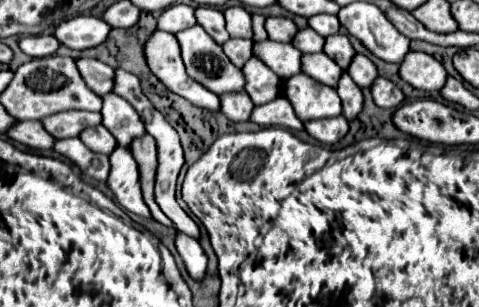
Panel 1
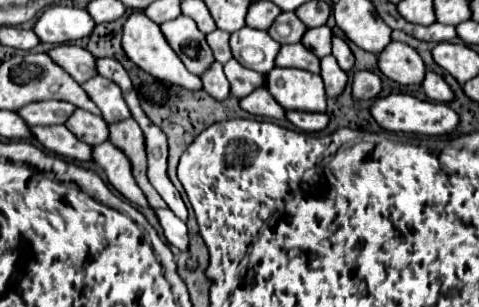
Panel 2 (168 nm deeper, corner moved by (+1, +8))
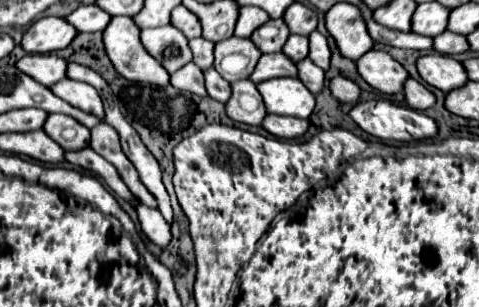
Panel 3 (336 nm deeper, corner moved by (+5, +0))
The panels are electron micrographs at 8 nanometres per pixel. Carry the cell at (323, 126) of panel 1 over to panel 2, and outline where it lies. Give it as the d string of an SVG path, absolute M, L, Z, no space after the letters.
M285 110L285 118L297 126L303 132L319 132L329 124L327 114L317 114L317 112L295 112L295 110Z

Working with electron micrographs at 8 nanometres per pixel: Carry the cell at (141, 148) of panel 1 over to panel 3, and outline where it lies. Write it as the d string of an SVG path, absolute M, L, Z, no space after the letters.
M105 122L97 124L97 126L91 130L91 148L93 148L97 154L101 154L105 160L109 160L109 162L117 168L121 180L127 184L127 188L133 192L133 196L135 196L141 204L145 204L145 206L149 206L149 208L157 208L155 198L153 198L153 196L147 192L147 188L141 184L135 166L133 166L131 160L123 154L121 142L119 142L119 134L117 134L117 130L115 130L113 126L109 126L109 124L105 124Z

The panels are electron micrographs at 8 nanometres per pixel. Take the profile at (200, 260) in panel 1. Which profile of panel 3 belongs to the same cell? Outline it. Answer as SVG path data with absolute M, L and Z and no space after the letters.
M137 204L137 214L139 214L139 222L141 222L141 230L145 232L145 236L155 242L161 248L167 248L167 244L171 242L171 226L163 220L159 210L147 208L143 204Z

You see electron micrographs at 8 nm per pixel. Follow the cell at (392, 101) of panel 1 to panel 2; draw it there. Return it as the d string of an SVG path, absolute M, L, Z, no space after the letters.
M355 72L351 82L351 92L355 98L373 100L381 92L381 80L373 72Z

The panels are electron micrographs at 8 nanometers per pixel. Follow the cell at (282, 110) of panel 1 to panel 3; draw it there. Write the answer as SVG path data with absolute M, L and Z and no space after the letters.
M239 80L231 84L233 94L227 102L227 116L235 122L243 122L249 126L261 126L263 118L267 116L263 98L257 86L251 80Z

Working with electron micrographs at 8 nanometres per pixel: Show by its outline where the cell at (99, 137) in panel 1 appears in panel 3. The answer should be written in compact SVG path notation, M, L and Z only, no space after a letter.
M49 114L43 130L65 150L83 150L91 142L91 130L65 114Z

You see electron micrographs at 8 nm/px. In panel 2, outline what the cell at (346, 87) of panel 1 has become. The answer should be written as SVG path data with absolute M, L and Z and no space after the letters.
M323 56L321 58L321 78L325 84L325 92L329 98L339 96L347 84L347 74L337 66L337 60L333 56Z

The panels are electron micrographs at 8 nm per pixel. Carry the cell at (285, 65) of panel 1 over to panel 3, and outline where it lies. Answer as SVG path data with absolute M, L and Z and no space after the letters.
M231 36L215 44L215 70L229 82L249 78L259 62L259 48L253 40Z

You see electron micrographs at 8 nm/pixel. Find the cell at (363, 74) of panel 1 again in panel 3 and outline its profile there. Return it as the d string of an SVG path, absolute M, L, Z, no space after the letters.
M317 30L309 36L309 58L323 70L329 70L331 66L331 50L327 46L327 38Z

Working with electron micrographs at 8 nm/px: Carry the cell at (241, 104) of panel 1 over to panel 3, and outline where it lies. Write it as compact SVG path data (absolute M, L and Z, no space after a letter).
M193 62L183 66L179 72L171 74L171 84L179 90L185 90L185 92L191 92L191 94L197 94L197 96L207 96L203 70L199 66L195 66Z

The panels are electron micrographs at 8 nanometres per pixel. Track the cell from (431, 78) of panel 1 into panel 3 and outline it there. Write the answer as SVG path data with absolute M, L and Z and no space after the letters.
M369 50L357 60L357 70L367 84L383 94L397 94L409 78L407 70L385 50Z

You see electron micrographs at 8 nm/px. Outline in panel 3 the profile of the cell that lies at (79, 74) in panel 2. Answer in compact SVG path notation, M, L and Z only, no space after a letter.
M27 54L17 62L17 66L47 86L67 78L67 60L55 54Z

